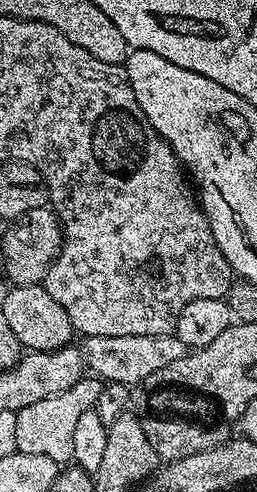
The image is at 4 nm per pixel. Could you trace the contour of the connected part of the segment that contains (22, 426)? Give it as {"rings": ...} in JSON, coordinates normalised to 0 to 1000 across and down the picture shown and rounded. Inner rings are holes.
{"rings":[[[331,760],[304,776],[288,776],[288,785],[272,785],[272,793],[163,809],[163,817],[128,817],[121,825],[101,825],[101,833],[62,839],[62,917],[86,923],[163,923],[163,931],[195,931],[222,947],[261,945],[280,935],[296,862],[319,841],[335,841],[335,833],[374,827],[405,778],[370,762]]]}

